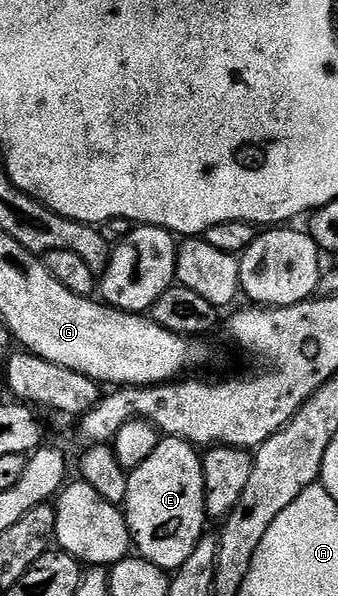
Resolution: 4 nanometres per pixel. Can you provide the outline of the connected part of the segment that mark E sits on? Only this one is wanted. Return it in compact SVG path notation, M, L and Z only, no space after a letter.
M164 436L158 446L154 446L154 454L142 462L142 466L128 472L128 489L122 505L131 532L131 543L141 557L154 566L163 568L165 572L175 573L194 554L200 537L205 535L206 513L204 511L204 462L197 445L186 442L177 436Z

